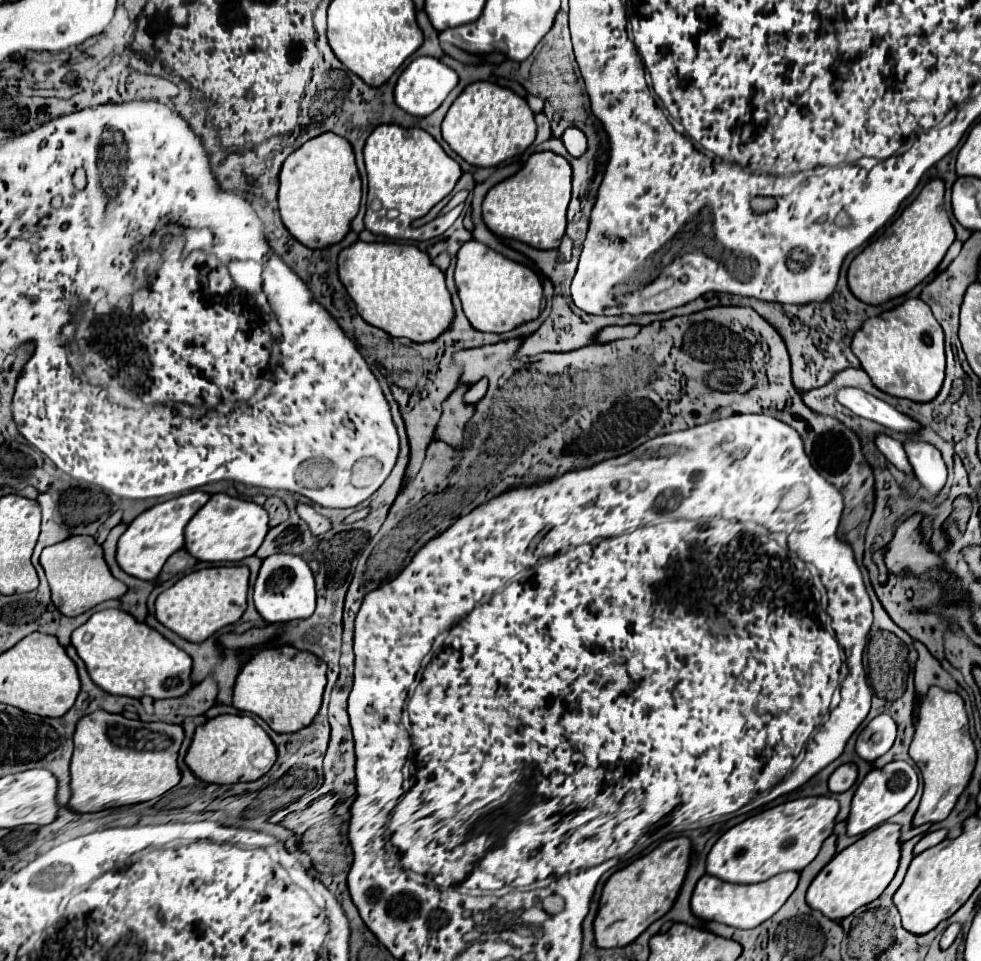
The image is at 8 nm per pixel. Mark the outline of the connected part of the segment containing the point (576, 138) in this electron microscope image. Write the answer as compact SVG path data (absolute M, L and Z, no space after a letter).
M570 128L562 134L562 142L566 146L566 150L574 156L574 158L580 158L584 152L586 152L586 136L582 130L578 128Z

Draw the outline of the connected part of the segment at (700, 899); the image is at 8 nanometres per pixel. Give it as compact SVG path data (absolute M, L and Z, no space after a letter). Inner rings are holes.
M782 872L780 876L774 876L770 880L758 882L758 884L728 884L714 876L704 874L692 894L692 912L702 920L716 920L732 928L756 928L768 918L772 918L784 902L790 898L794 888L798 886L798 872Z

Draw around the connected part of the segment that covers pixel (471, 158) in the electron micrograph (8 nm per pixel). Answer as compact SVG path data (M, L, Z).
M474 82L466 86L450 106L442 122L442 138L468 164L482 168L496 166L516 154L522 154L534 142L534 112L528 108L528 102L510 88L502 88L492 82Z

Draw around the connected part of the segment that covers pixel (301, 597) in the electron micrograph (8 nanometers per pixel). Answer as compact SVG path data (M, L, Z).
M272 554L270 558L266 558L254 584L254 604L266 622L290 622L310 618L316 608L314 574L310 566L300 556L292 554Z

